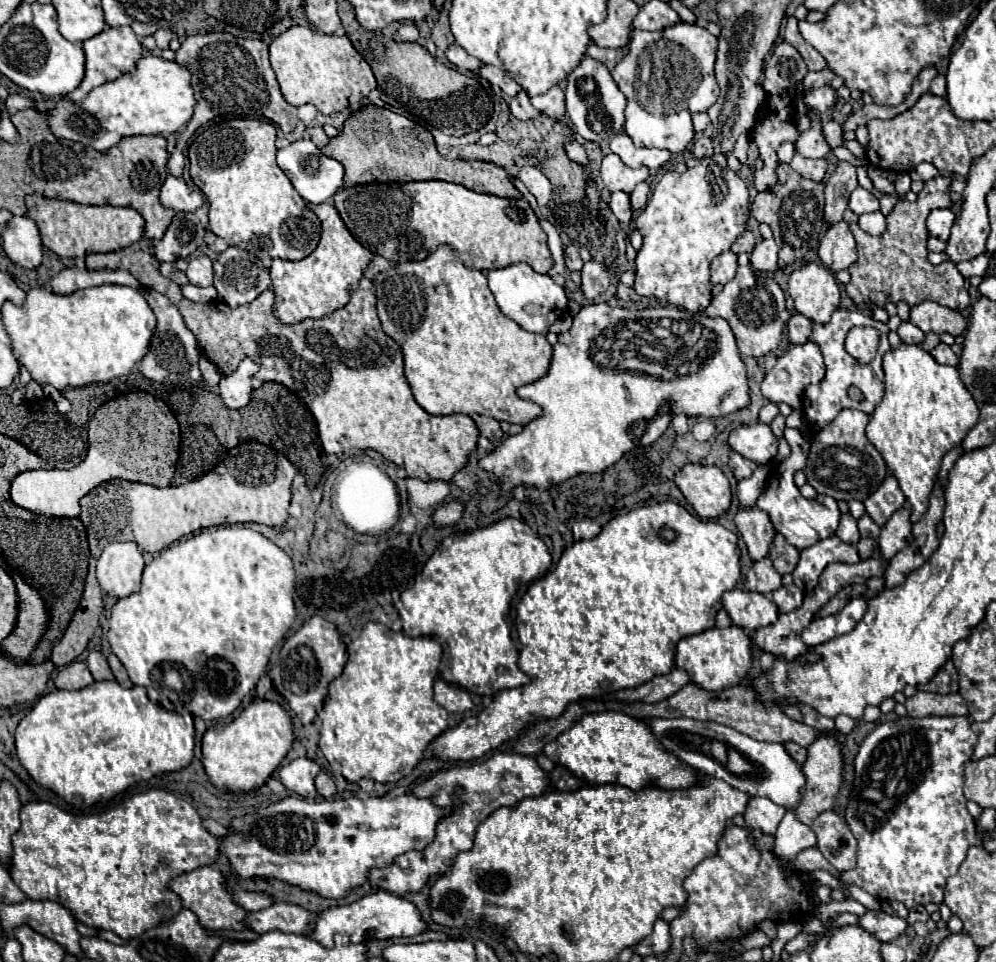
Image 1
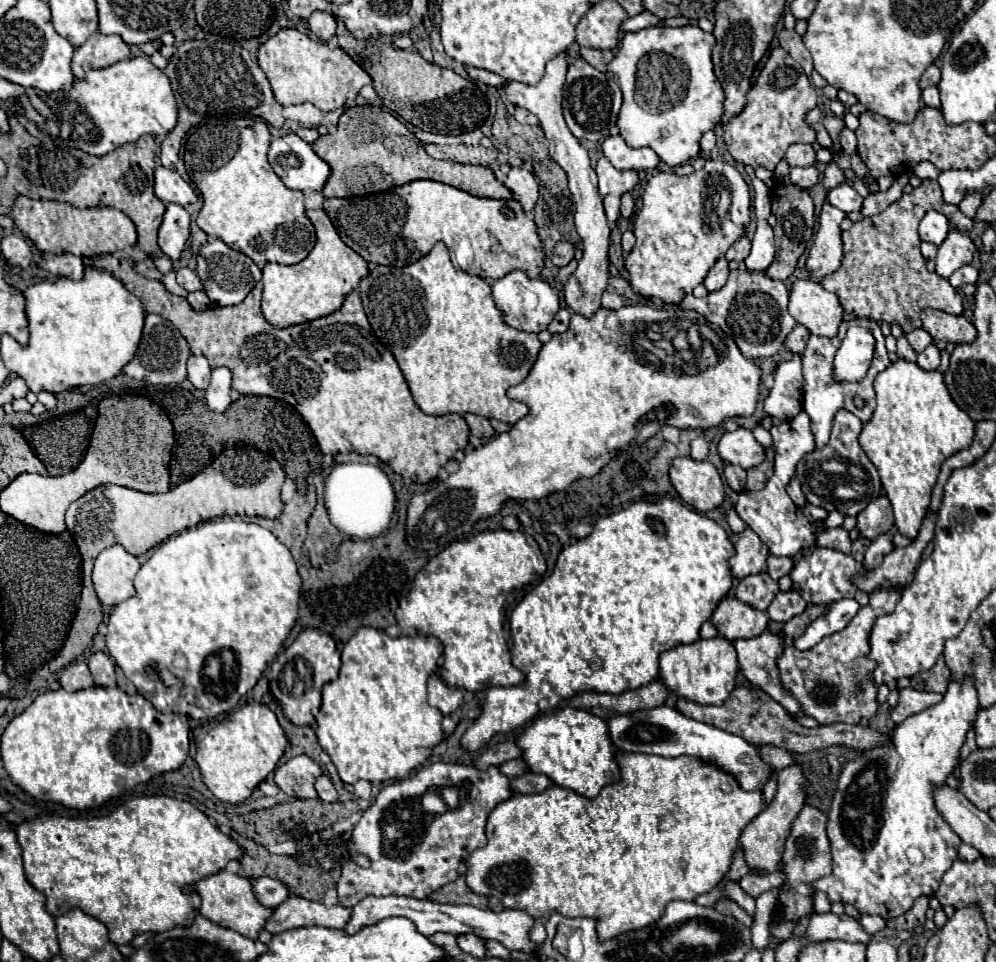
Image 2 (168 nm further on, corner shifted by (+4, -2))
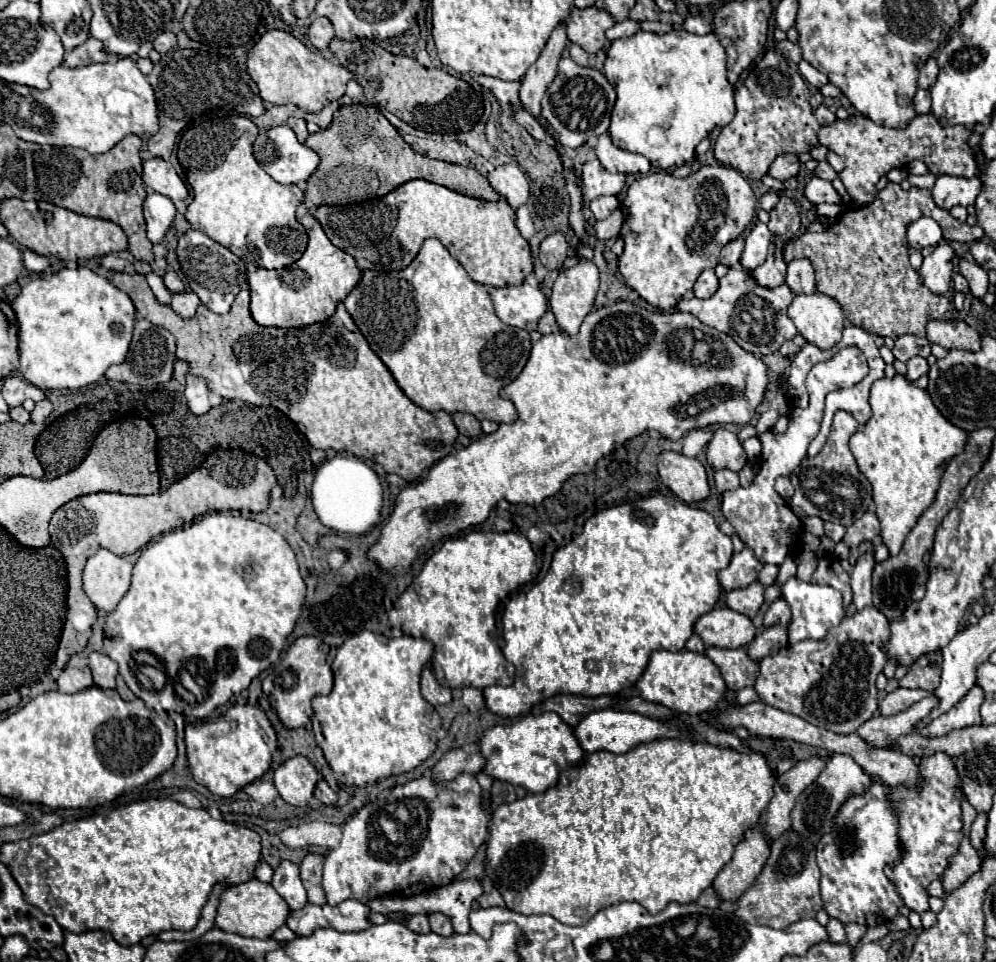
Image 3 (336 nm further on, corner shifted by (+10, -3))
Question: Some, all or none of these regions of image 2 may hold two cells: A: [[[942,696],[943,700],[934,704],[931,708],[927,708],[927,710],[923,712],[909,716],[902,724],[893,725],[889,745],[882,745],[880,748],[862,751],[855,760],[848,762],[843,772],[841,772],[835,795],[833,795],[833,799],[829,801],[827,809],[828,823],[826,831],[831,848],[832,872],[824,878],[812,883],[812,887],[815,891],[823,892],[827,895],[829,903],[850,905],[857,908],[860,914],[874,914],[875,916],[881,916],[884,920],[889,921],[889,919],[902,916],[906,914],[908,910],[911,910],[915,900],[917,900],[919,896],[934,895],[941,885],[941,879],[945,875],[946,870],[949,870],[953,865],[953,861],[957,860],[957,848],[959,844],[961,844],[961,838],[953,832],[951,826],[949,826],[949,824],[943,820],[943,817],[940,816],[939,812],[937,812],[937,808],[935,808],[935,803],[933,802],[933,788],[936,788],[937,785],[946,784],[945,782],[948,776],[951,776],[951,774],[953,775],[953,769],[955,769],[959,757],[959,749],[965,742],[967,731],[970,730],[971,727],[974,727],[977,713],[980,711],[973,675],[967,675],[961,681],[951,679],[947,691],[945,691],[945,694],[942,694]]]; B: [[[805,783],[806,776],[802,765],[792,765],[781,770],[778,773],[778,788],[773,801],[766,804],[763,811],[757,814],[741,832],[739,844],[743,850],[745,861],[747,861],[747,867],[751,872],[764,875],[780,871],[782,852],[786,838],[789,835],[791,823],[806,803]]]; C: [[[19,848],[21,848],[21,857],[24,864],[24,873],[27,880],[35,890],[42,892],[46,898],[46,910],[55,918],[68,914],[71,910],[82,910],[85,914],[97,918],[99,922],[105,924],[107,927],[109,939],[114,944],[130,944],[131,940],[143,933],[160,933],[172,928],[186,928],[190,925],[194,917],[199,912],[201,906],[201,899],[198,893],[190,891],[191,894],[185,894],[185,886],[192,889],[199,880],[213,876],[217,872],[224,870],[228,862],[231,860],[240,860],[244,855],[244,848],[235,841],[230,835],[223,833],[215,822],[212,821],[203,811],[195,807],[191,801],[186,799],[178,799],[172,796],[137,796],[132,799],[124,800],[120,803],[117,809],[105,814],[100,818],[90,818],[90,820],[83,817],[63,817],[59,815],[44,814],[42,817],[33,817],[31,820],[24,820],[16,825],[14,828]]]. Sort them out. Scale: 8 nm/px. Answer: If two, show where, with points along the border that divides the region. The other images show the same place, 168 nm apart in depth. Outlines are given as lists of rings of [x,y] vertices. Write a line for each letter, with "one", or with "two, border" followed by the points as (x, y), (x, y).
A: one
B: one
C: one

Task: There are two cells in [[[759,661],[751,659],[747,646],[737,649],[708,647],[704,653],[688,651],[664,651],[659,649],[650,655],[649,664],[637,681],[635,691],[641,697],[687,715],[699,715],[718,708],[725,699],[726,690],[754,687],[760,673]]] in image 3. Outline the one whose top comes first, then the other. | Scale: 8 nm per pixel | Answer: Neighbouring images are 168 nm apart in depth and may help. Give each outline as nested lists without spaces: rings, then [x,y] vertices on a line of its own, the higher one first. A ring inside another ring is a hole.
[[[747,646],[737,649],[708,647],[705,654],[719,667],[729,690],[754,687],[760,673],[759,661],[751,659]]]
[[[687,648],[676,652],[663,649],[653,651],[649,664],[635,686],[635,691],[647,701],[665,705],[679,713],[699,716],[718,708],[725,699],[727,689],[722,673],[714,661],[705,652],[688,651]]]

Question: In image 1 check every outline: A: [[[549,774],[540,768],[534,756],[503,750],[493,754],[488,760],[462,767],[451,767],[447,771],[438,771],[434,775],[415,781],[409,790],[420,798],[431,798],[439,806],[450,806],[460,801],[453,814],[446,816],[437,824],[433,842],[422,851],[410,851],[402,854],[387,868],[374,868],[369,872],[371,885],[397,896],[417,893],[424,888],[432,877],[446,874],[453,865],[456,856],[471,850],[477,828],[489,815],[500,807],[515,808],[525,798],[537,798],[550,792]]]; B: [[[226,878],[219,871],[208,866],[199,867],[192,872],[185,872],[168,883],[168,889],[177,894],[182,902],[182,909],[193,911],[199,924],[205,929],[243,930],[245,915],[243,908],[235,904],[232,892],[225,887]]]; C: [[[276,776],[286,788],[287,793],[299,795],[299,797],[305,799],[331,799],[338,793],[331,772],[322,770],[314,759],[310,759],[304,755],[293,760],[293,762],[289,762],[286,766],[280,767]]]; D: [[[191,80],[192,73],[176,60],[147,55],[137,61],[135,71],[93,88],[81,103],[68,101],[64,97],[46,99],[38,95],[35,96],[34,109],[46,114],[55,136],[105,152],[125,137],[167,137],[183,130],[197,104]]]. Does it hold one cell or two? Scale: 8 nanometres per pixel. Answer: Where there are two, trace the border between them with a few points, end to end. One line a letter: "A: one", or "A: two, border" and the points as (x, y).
A: one
B: one
C: two, border (322, 771), (313, 781), (319, 797)
D: one

